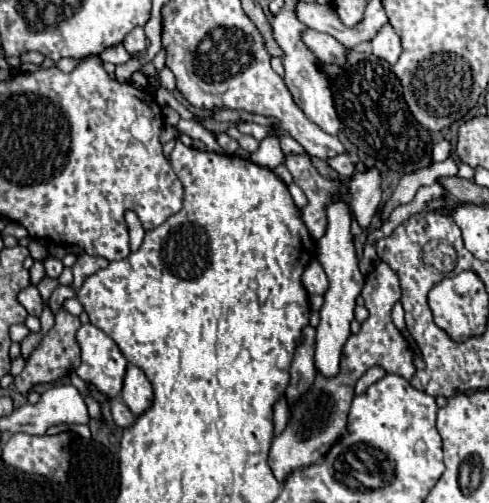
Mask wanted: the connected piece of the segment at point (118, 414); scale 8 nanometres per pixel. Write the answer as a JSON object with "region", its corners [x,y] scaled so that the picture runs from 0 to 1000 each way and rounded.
{"region":[[[231,789],[227,797],[227,821],[231,821],[231,833],[243,849],[264,849],[272,837],[276,837],[276,825],[264,817],[264,809],[243,793],[243,789]]]}

